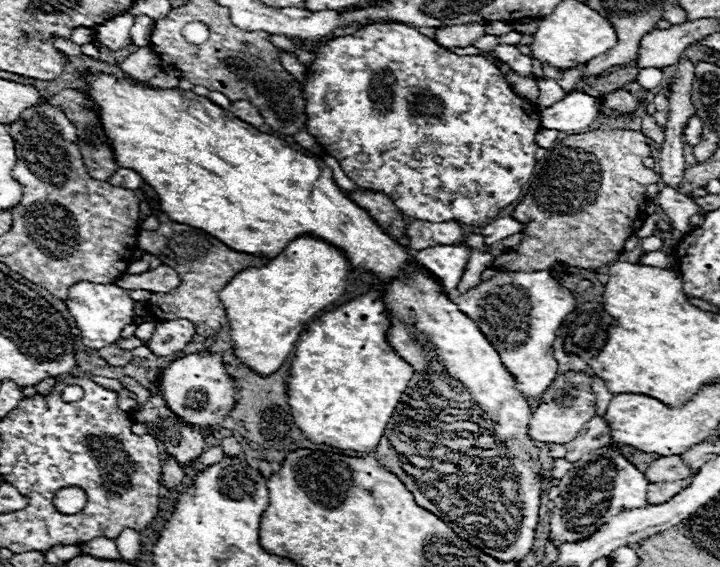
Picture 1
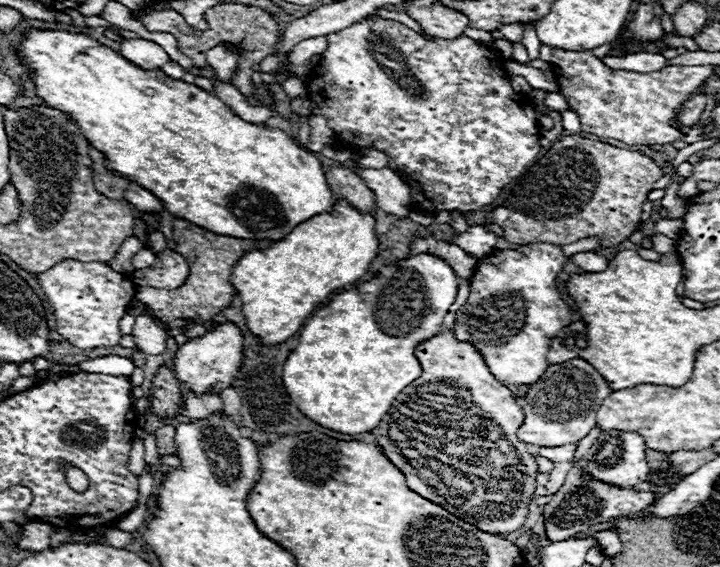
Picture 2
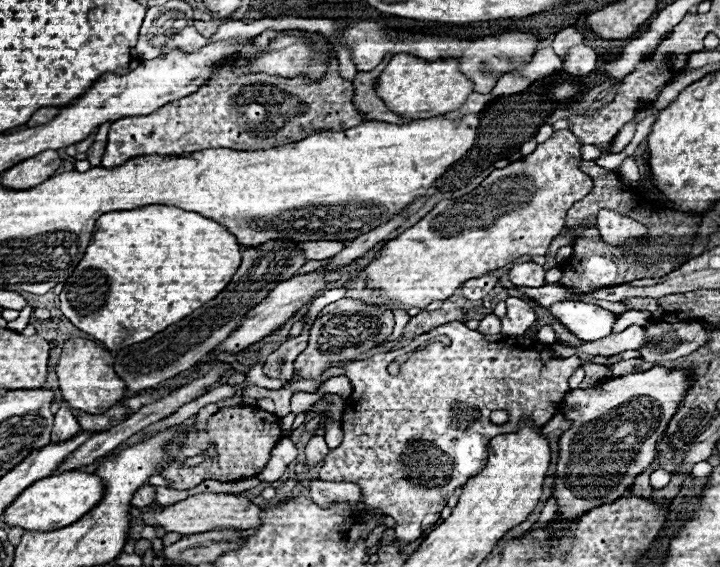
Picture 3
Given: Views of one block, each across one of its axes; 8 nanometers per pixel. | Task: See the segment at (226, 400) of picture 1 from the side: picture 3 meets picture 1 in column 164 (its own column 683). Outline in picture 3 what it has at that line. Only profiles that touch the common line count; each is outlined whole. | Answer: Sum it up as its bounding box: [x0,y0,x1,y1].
[554,366,692,520]

